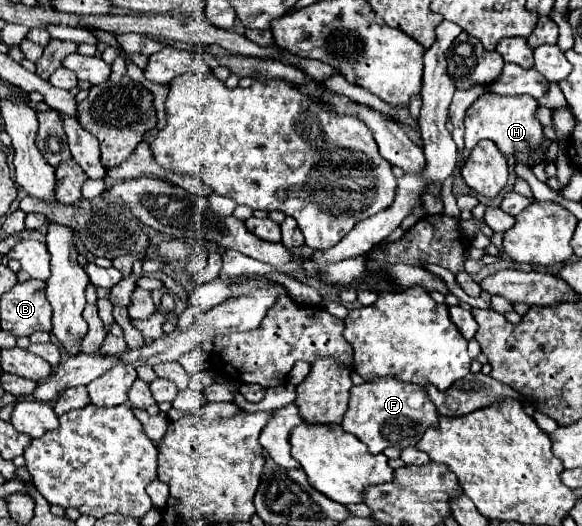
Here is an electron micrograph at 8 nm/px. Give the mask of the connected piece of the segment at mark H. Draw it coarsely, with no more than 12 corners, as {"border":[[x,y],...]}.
{"border":[[483,93],[464,118],[463,155],[491,139],[529,155],[549,139],[529,95]]}

